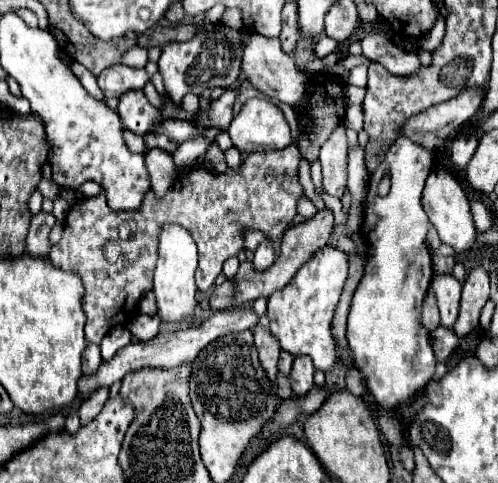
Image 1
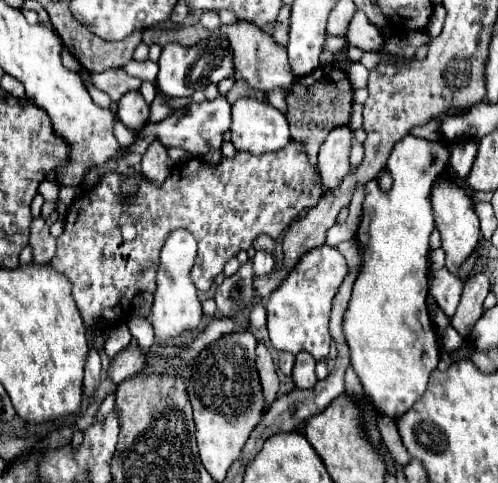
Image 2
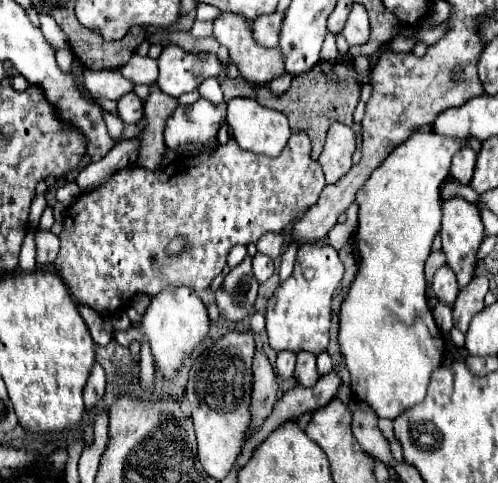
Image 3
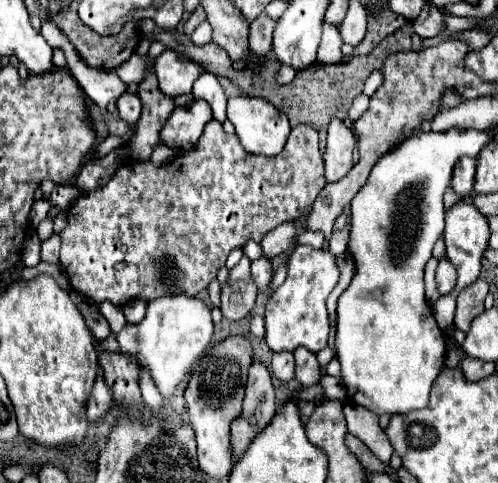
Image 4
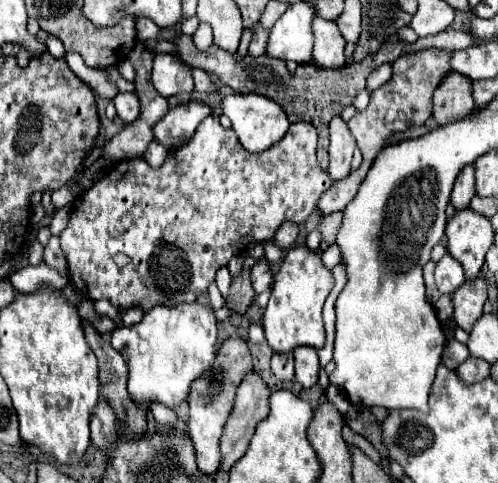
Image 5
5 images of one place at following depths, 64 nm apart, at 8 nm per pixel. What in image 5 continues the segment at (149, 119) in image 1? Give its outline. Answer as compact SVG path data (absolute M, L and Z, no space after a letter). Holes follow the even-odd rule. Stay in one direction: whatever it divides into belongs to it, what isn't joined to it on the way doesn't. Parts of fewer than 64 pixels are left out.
M130 92L118 94L118 96L114 98L114 104L116 104L116 112L118 112L118 116L120 116L120 120L122 120L124 124L134 122L134 120L138 118L138 114L140 114L138 98L136 98L134 94L130 94Z

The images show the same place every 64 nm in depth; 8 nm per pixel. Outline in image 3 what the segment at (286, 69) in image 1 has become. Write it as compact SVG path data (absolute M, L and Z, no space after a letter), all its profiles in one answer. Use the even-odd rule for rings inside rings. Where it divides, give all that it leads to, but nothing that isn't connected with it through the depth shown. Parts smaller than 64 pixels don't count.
M224 12L218 20L214 20L214 38L228 50L230 62L238 66L240 76L244 80L254 80L254 86L268 86L274 78L284 76L284 58L280 56L280 48L260 48L260 44L254 44L252 40L252 20Z

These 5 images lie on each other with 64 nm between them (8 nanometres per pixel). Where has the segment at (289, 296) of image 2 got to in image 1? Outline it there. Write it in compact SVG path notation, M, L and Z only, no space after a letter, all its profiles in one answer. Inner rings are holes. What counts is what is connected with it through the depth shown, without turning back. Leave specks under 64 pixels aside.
M324 246L296 272L288 286L274 292L267 301L270 330L278 338L282 350L290 352L292 356L310 356L314 366L322 372L330 372L336 362L344 360L344 354L332 335L333 316L348 278L342 264L348 264L348 256L334 246ZM322 258L338 258L338 262L328 264L322 262Z

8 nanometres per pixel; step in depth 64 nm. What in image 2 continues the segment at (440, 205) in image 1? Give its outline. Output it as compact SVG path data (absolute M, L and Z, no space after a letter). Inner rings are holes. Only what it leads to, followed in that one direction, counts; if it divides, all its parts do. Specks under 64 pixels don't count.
M438 176L436 184L432 184L432 212L434 212L436 228L440 230L442 248L446 252L444 266L452 274L458 274L460 264L472 254L472 250L480 238L480 224L478 224L478 216L472 208L472 200L466 196L466 192L458 184L450 182L446 176Z

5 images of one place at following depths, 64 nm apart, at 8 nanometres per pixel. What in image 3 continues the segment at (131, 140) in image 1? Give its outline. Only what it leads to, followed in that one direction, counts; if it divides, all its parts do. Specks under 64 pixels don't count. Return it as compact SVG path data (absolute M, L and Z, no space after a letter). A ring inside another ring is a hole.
M104 112L104 121L106 123L108 132L110 136L118 142L118 140L122 140L124 138L124 122L120 120L119 117L114 116L110 113Z

